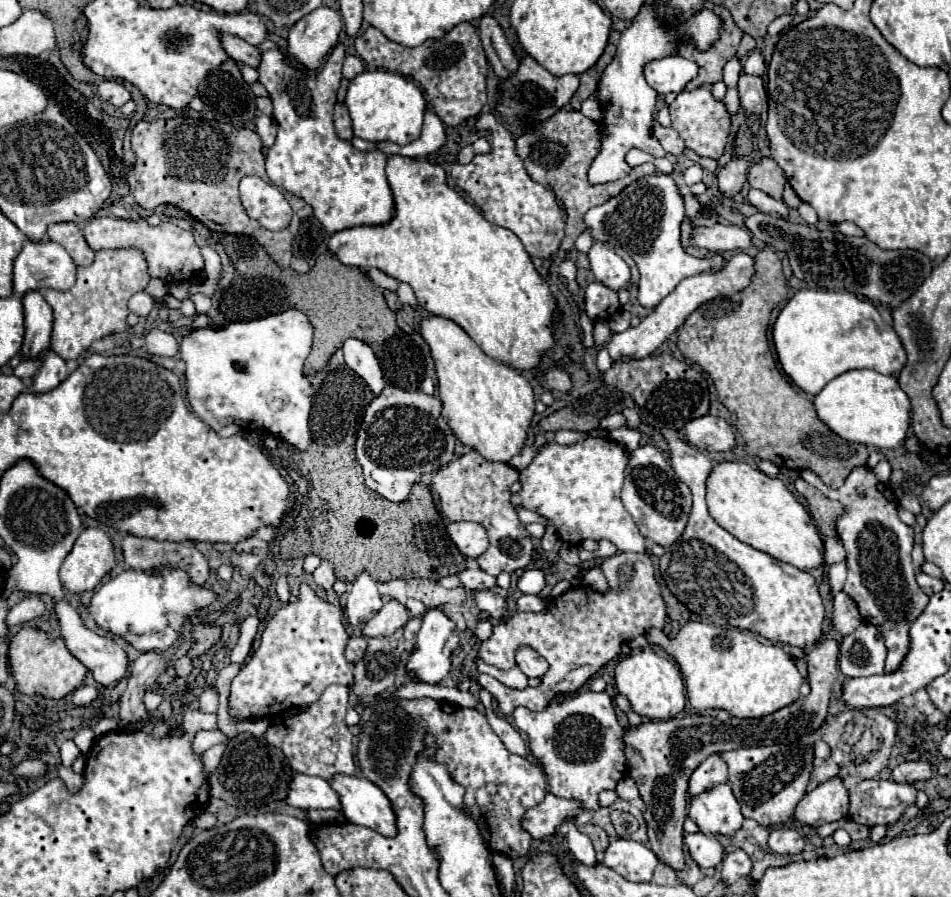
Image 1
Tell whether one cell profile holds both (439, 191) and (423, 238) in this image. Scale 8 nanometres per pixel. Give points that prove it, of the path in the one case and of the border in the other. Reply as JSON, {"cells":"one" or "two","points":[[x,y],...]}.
{"cells":"one","points":[[432,194],[429,238]]}

